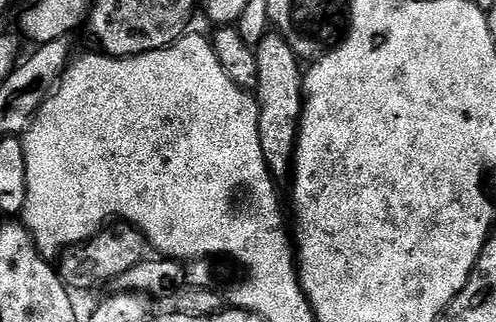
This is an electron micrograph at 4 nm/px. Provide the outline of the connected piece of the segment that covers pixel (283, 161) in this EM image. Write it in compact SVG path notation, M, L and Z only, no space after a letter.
M270 33L263 37L263 41L255 48L259 61L259 77L255 88L255 98L259 113L259 141L263 145L263 161L267 161L267 169L273 174L274 180L288 180L293 173L293 158L297 152L297 134L301 128L301 114L305 108L305 81L302 60L287 45L281 34Z

